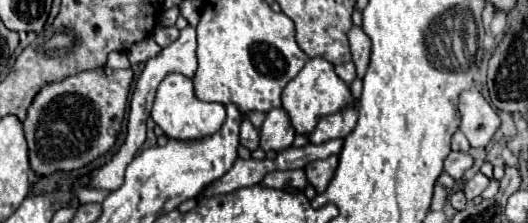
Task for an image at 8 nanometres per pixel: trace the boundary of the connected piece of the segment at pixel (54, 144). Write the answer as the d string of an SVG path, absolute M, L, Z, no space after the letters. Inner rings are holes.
M103 66L103 68L89 70L89 72L81 72L77 76L69 76L61 82L43 86L39 90L39 94L33 98L33 102L27 110L27 118L23 122L31 170L39 176L51 176L59 170L71 172L71 170L79 170L79 168L91 164L93 160L97 160L99 156L107 154L111 150L111 146L115 144L117 134L121 130L121 120L125 114L131 80L133 80L131 70L111 70L111 68Z

